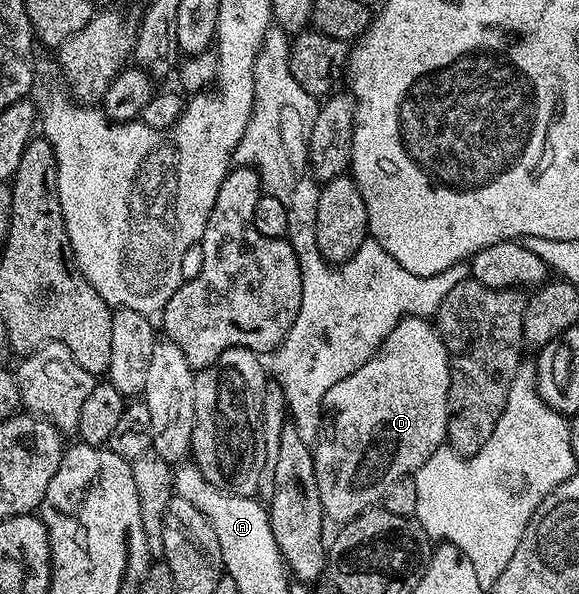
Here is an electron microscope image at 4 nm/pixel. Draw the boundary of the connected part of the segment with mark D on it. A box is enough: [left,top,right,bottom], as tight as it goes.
[313,318,451,524]

